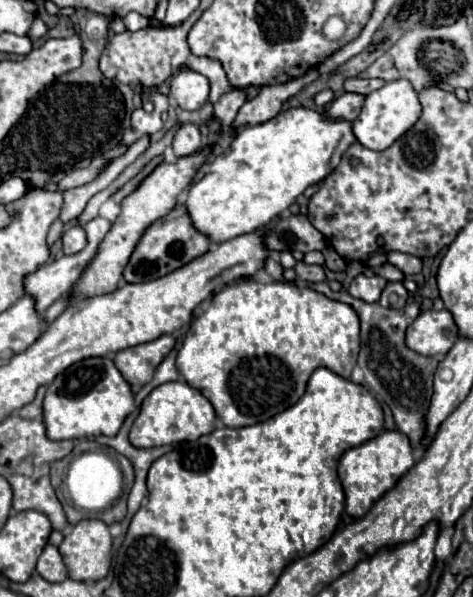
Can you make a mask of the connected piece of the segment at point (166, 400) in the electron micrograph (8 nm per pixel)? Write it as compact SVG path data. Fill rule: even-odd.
M184 381L164 383L156 387L142 403L142 409L130 429L130 443L134 447L158 447L182 441L196 441L198 437L214 431L214 421L214 407L200 391L196 391Z

